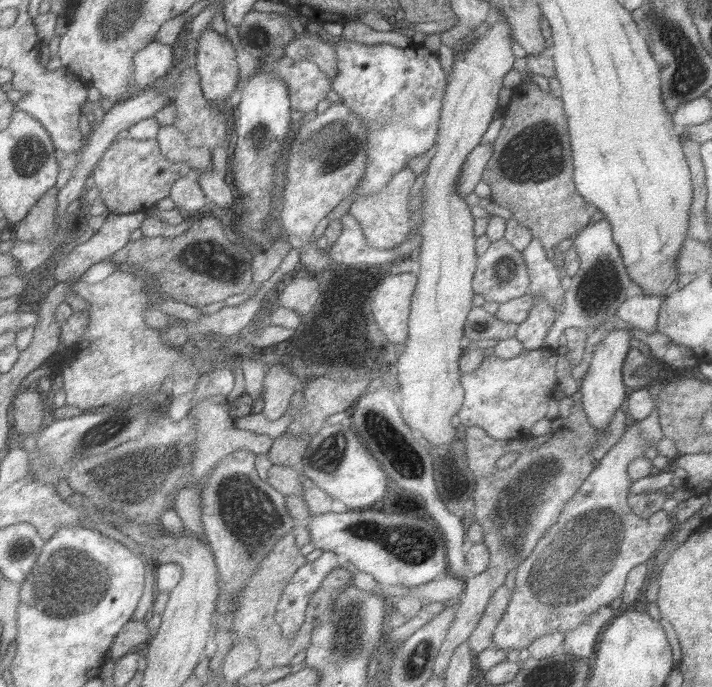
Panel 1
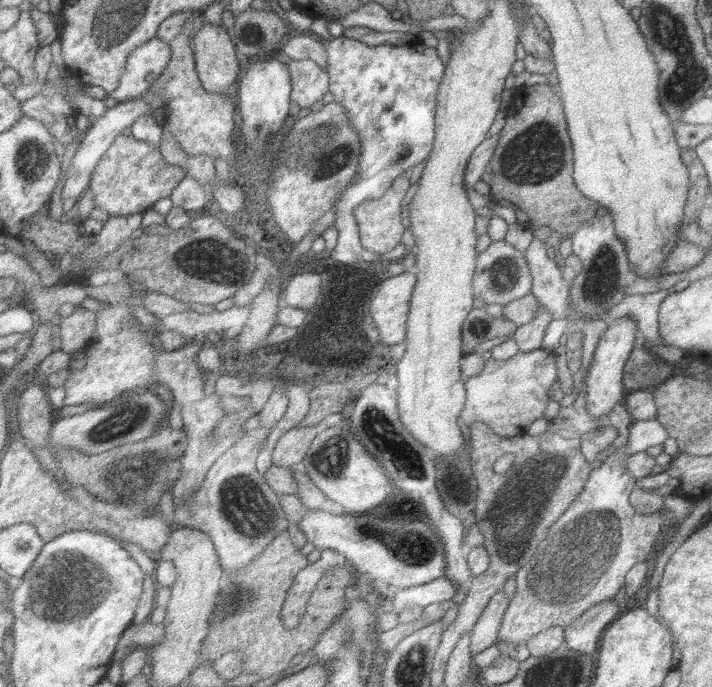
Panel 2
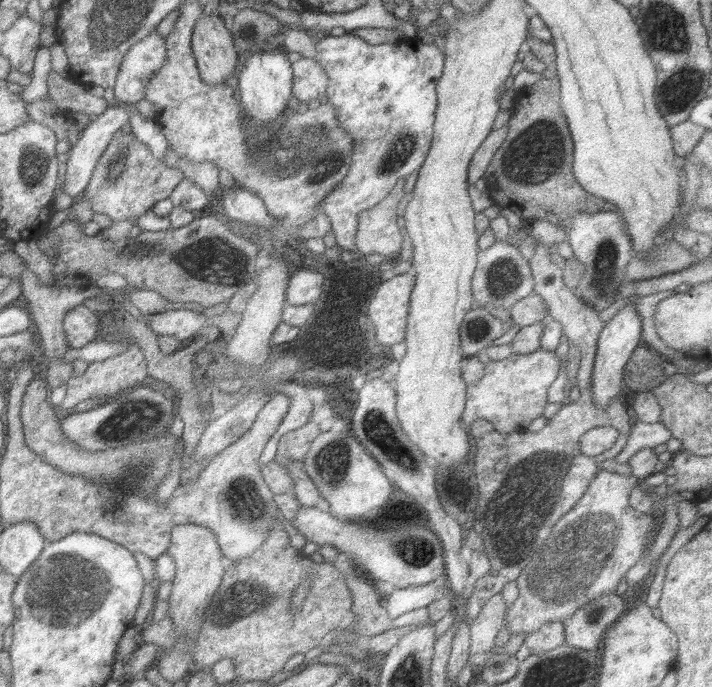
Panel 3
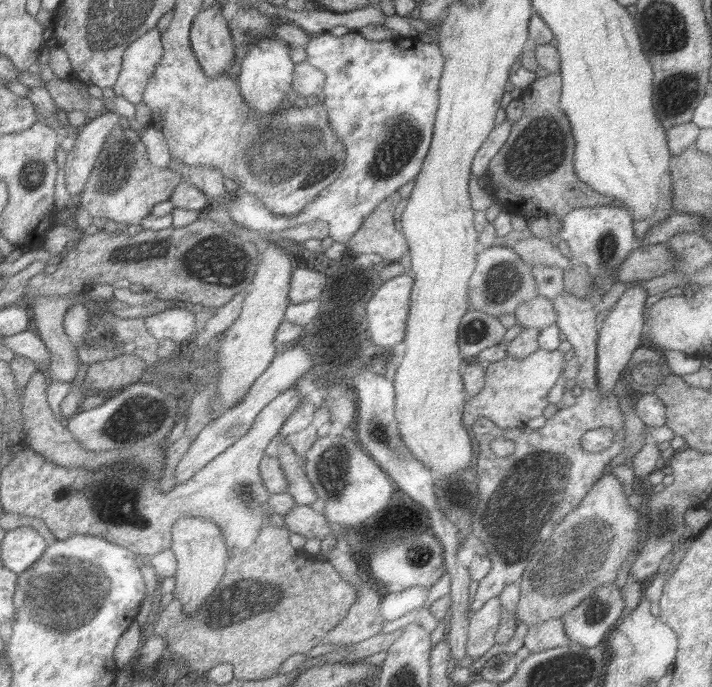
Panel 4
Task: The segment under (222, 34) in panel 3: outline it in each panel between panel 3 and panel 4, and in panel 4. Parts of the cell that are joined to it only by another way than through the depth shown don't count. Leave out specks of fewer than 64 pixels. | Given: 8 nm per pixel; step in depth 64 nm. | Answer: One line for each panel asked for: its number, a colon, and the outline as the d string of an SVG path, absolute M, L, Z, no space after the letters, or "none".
4: M217 2L211 8L203 8L201 14L197 16L197 20L193 22L193 50L197 54L197 58L201 60L201 66L207 70L209 76L221 76L221 72L229 70L229 68L237 68L237 42L233 36L233 28L231 24L225 20L223 16L223 6Z

